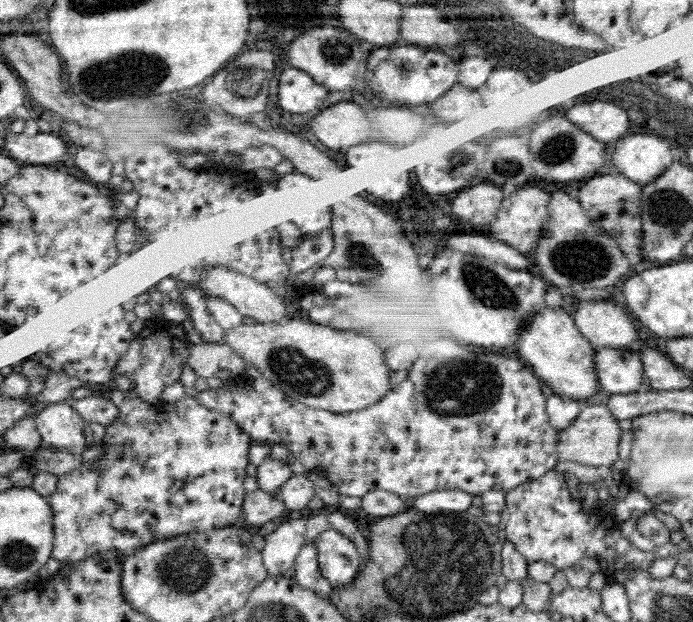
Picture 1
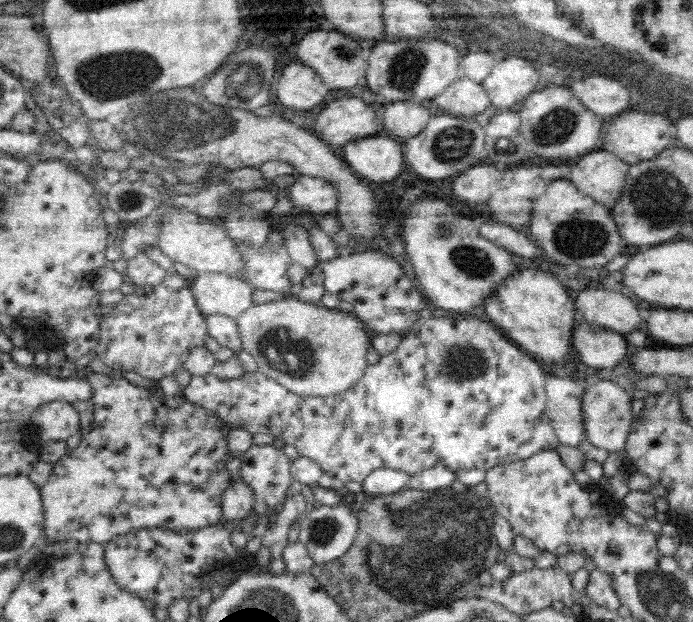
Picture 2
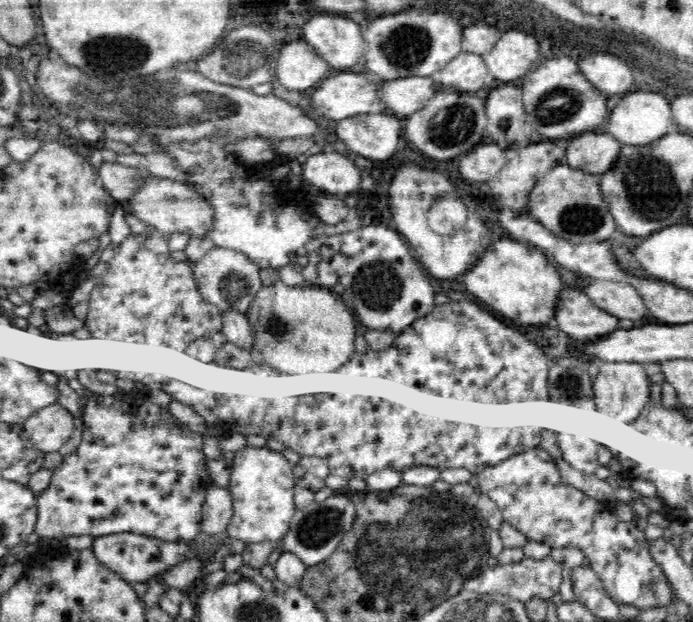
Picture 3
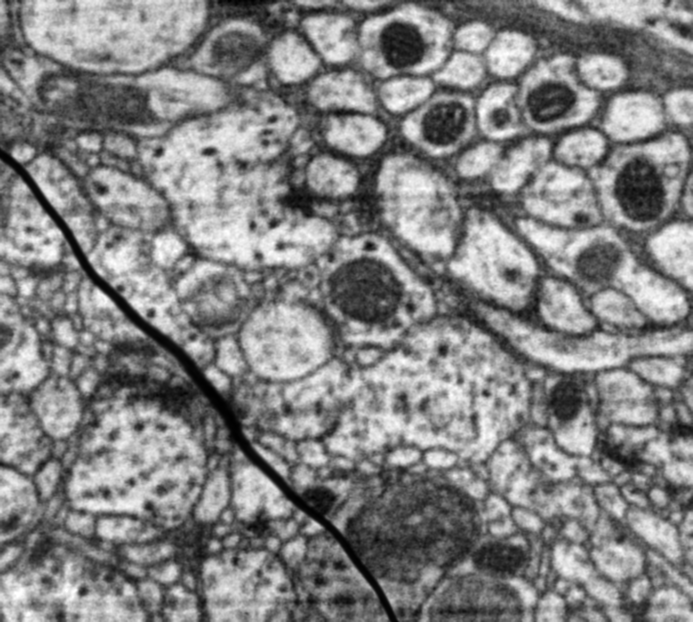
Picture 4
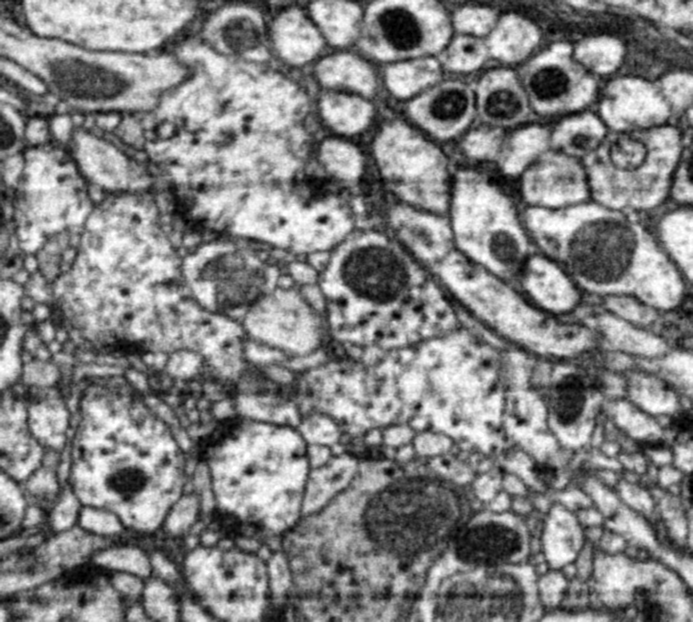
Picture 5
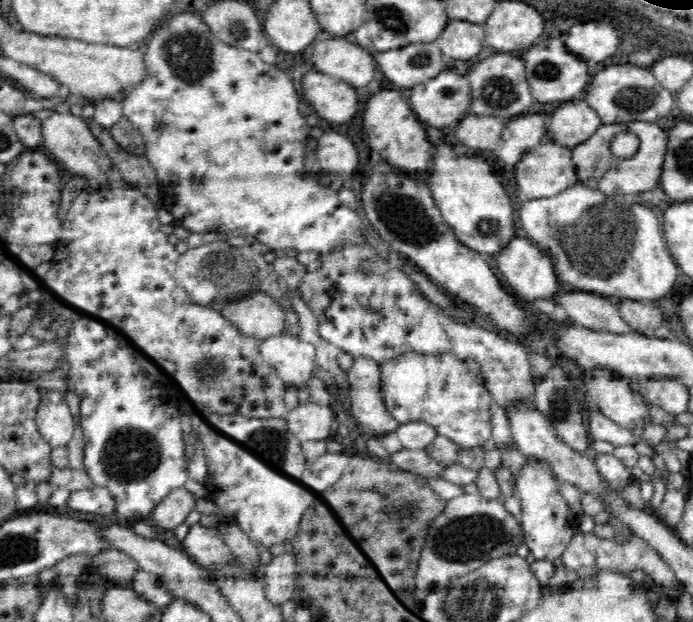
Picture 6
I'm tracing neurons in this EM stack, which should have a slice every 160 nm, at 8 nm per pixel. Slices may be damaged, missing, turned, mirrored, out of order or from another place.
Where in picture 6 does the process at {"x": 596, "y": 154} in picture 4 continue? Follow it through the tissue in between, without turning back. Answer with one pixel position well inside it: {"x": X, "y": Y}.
{"x": 570, "y": 125}

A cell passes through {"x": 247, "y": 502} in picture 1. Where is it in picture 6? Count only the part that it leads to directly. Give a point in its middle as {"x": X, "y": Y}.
{"x": 172, "y": 512}

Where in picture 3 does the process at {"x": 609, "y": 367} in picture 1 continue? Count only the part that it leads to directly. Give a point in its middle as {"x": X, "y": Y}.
{"x": 577, "y": 315}

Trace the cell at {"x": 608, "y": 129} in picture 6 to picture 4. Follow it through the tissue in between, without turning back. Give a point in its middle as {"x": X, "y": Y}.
{"x": 637, "y": 186}

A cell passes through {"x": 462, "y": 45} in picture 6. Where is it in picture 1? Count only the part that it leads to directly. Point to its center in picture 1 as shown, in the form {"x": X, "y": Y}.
{"x": 459, "y": 106}

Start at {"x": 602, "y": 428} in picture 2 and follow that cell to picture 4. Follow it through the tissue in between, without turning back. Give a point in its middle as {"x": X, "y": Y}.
{"x": 626, "y": 399}

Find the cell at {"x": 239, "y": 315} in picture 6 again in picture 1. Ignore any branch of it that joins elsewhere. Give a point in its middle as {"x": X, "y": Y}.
{"x": 329, "y": 370}

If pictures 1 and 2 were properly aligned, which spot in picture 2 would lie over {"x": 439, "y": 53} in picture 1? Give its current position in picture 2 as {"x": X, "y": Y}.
{"x": 443, "y": 62}

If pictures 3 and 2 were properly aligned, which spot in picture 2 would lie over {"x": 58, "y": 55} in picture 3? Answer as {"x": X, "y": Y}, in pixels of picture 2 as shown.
{"x": 56, "y": 67}

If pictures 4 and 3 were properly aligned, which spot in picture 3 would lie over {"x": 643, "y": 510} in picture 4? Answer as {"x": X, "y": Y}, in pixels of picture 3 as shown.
{"x": 645, "y": 517}

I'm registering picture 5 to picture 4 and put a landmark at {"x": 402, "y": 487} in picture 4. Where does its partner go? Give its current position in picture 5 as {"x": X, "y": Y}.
{"x": 408, "y": 482}

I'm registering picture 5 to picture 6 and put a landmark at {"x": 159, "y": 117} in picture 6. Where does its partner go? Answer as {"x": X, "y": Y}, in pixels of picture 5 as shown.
{"x": 164, "y": 112}

